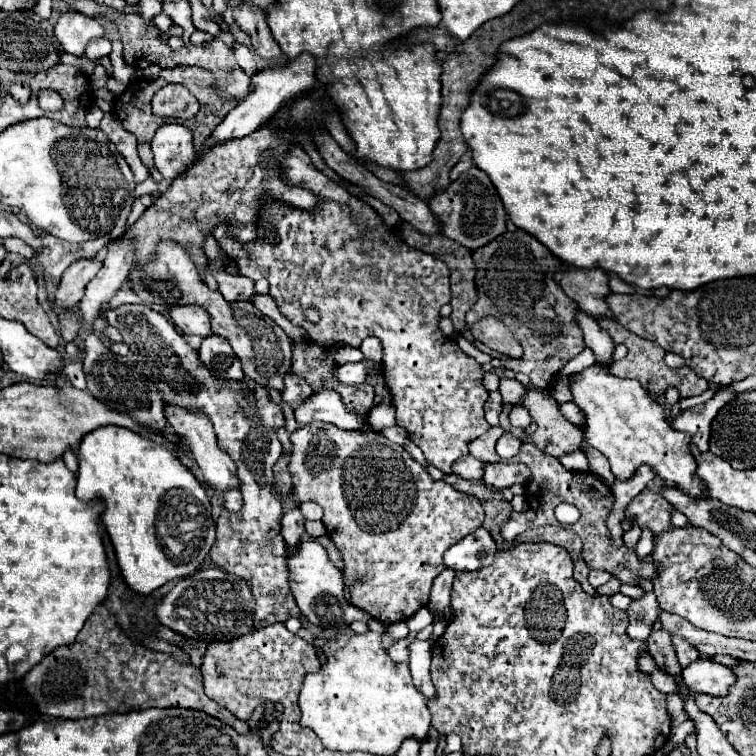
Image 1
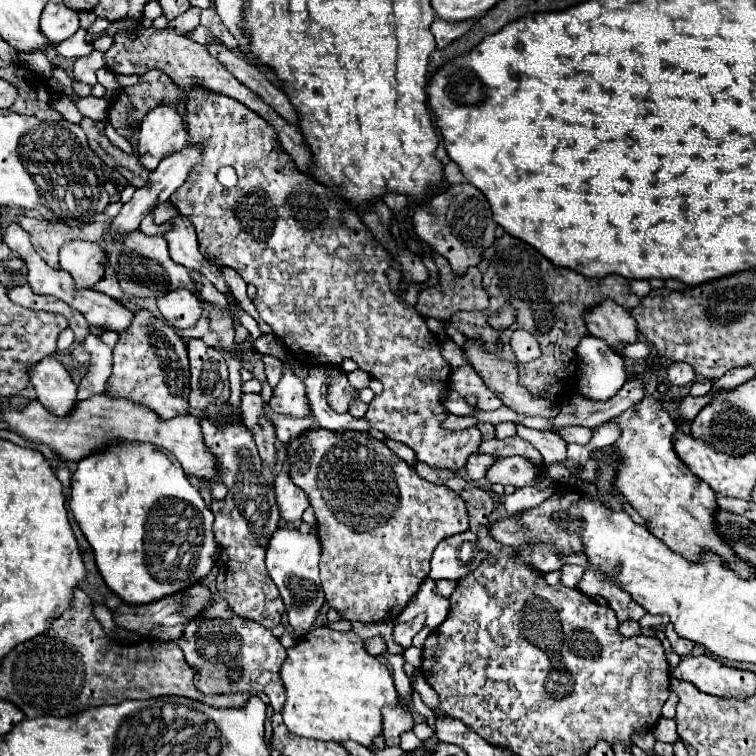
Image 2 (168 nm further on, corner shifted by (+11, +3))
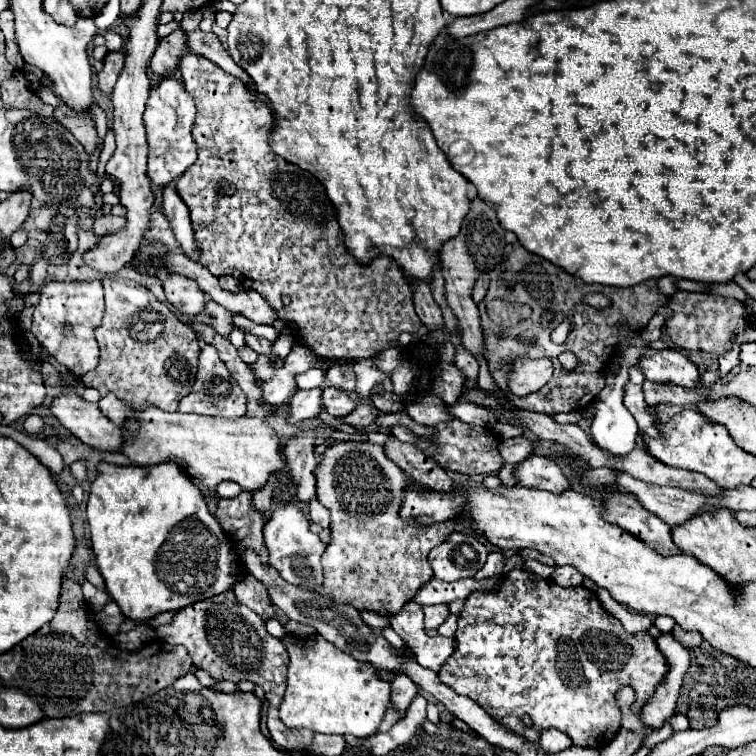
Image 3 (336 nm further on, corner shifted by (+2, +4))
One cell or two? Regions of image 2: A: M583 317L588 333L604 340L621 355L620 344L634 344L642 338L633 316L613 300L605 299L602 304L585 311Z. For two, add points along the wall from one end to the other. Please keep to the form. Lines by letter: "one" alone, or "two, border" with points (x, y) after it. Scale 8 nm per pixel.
A: one

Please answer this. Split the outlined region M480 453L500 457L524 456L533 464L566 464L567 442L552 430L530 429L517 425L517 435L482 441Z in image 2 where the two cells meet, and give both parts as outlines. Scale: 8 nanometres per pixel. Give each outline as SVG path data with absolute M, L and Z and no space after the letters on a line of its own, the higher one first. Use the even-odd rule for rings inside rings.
M517 425L517 435L527 440L542 455L543 465L566 464L568 459L567 442L552 430L530 429Z
M518 435L482 441L479 451L483 454L495 456L496 459L518 455L524 456L524 458L528 457L528 461L533 462L533 464L543 464L540 452Z

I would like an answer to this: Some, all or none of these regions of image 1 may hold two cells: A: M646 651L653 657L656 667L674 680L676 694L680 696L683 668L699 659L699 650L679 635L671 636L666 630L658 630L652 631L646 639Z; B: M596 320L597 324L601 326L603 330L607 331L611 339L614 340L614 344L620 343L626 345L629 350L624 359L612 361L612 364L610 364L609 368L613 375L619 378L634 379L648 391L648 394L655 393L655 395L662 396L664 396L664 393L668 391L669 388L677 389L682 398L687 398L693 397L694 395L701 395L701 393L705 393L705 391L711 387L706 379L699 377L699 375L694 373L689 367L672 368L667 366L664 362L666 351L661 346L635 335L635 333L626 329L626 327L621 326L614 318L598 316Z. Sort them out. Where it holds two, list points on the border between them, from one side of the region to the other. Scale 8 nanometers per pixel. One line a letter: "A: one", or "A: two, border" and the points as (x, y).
A: two, border (672, 636), (671, 642), (677, 660), (684, 667)
B: one

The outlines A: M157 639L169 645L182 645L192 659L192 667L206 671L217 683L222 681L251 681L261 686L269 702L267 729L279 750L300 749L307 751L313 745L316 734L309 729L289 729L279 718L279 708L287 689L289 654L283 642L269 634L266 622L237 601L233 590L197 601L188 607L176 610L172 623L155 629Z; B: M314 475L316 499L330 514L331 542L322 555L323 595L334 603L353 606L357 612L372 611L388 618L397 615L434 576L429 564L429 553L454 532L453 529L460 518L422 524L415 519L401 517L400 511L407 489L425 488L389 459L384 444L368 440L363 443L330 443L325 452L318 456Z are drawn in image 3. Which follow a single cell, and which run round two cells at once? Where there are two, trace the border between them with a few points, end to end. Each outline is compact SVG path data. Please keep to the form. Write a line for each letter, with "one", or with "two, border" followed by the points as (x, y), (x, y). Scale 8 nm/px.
A: one
B: one

